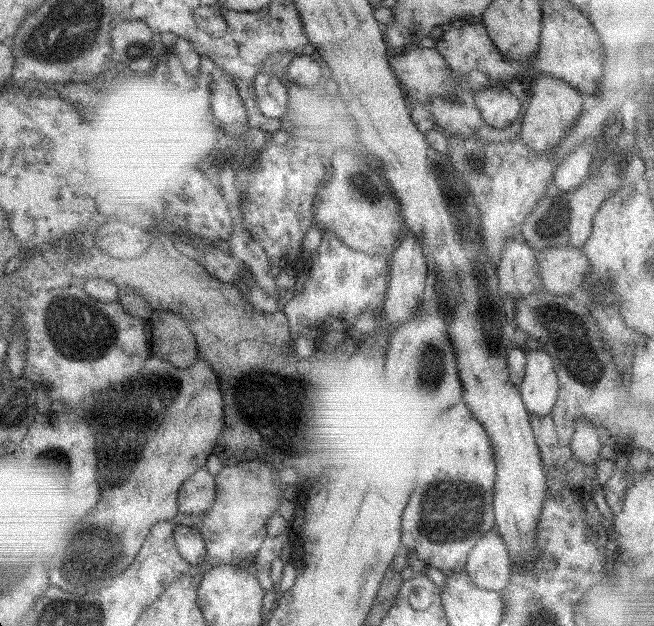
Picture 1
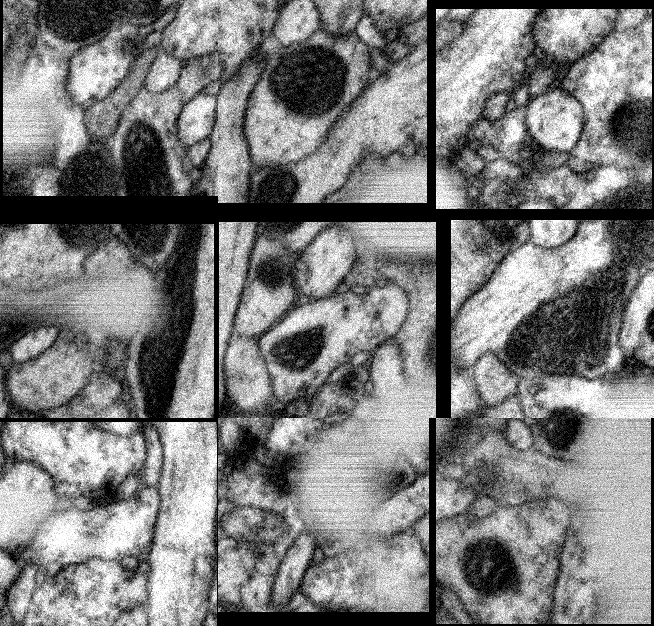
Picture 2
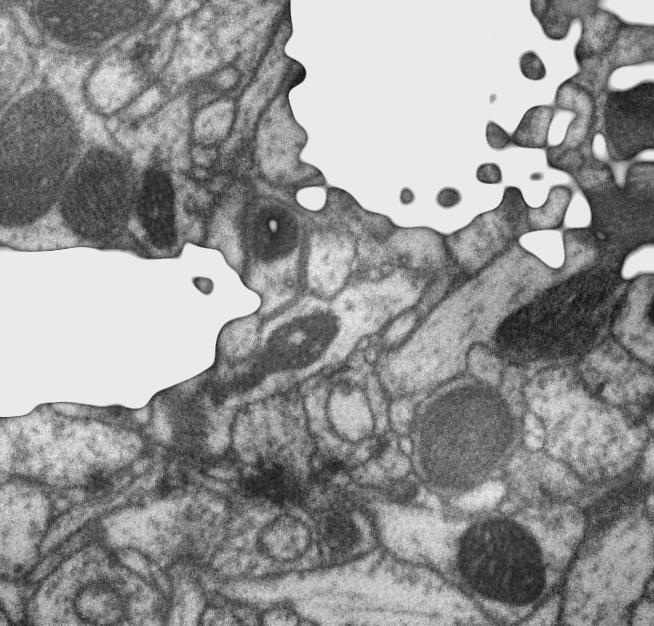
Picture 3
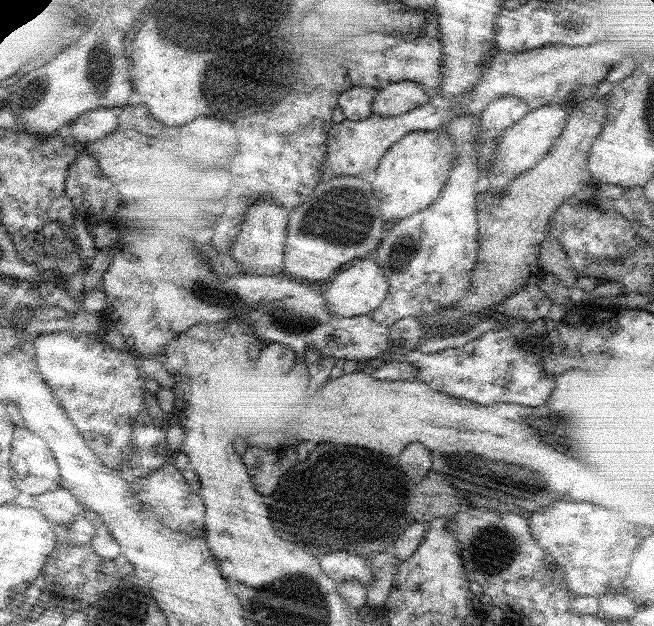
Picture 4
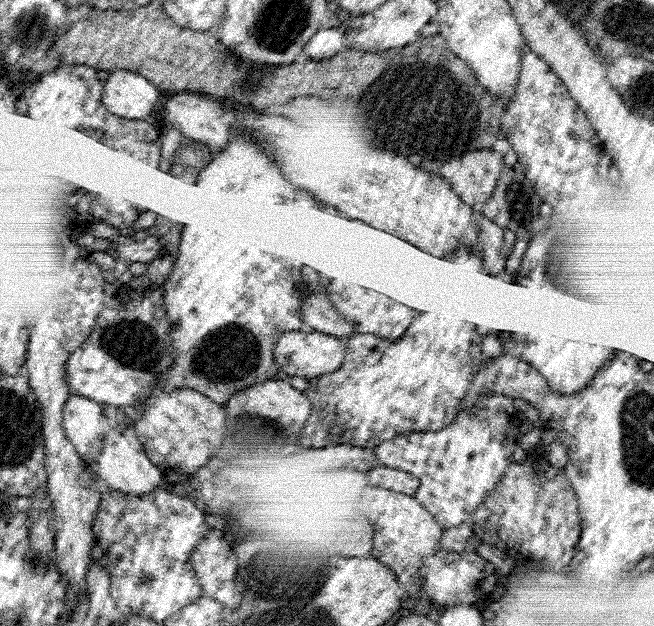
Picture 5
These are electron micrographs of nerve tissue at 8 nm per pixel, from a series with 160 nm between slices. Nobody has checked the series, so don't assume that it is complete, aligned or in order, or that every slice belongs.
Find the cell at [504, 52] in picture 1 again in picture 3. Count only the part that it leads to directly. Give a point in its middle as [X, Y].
[14, 519]

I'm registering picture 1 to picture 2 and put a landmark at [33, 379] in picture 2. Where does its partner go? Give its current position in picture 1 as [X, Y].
[555, 127]

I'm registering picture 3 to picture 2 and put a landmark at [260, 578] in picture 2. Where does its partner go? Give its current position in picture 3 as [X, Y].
[267, 593]

